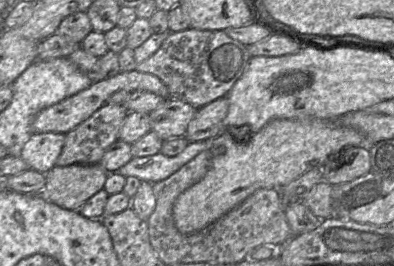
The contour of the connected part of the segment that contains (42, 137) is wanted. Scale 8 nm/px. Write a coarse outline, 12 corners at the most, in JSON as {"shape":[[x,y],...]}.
{"shape":[[33,133],[20,157],[46,174],[56,165],[64,133]]}

